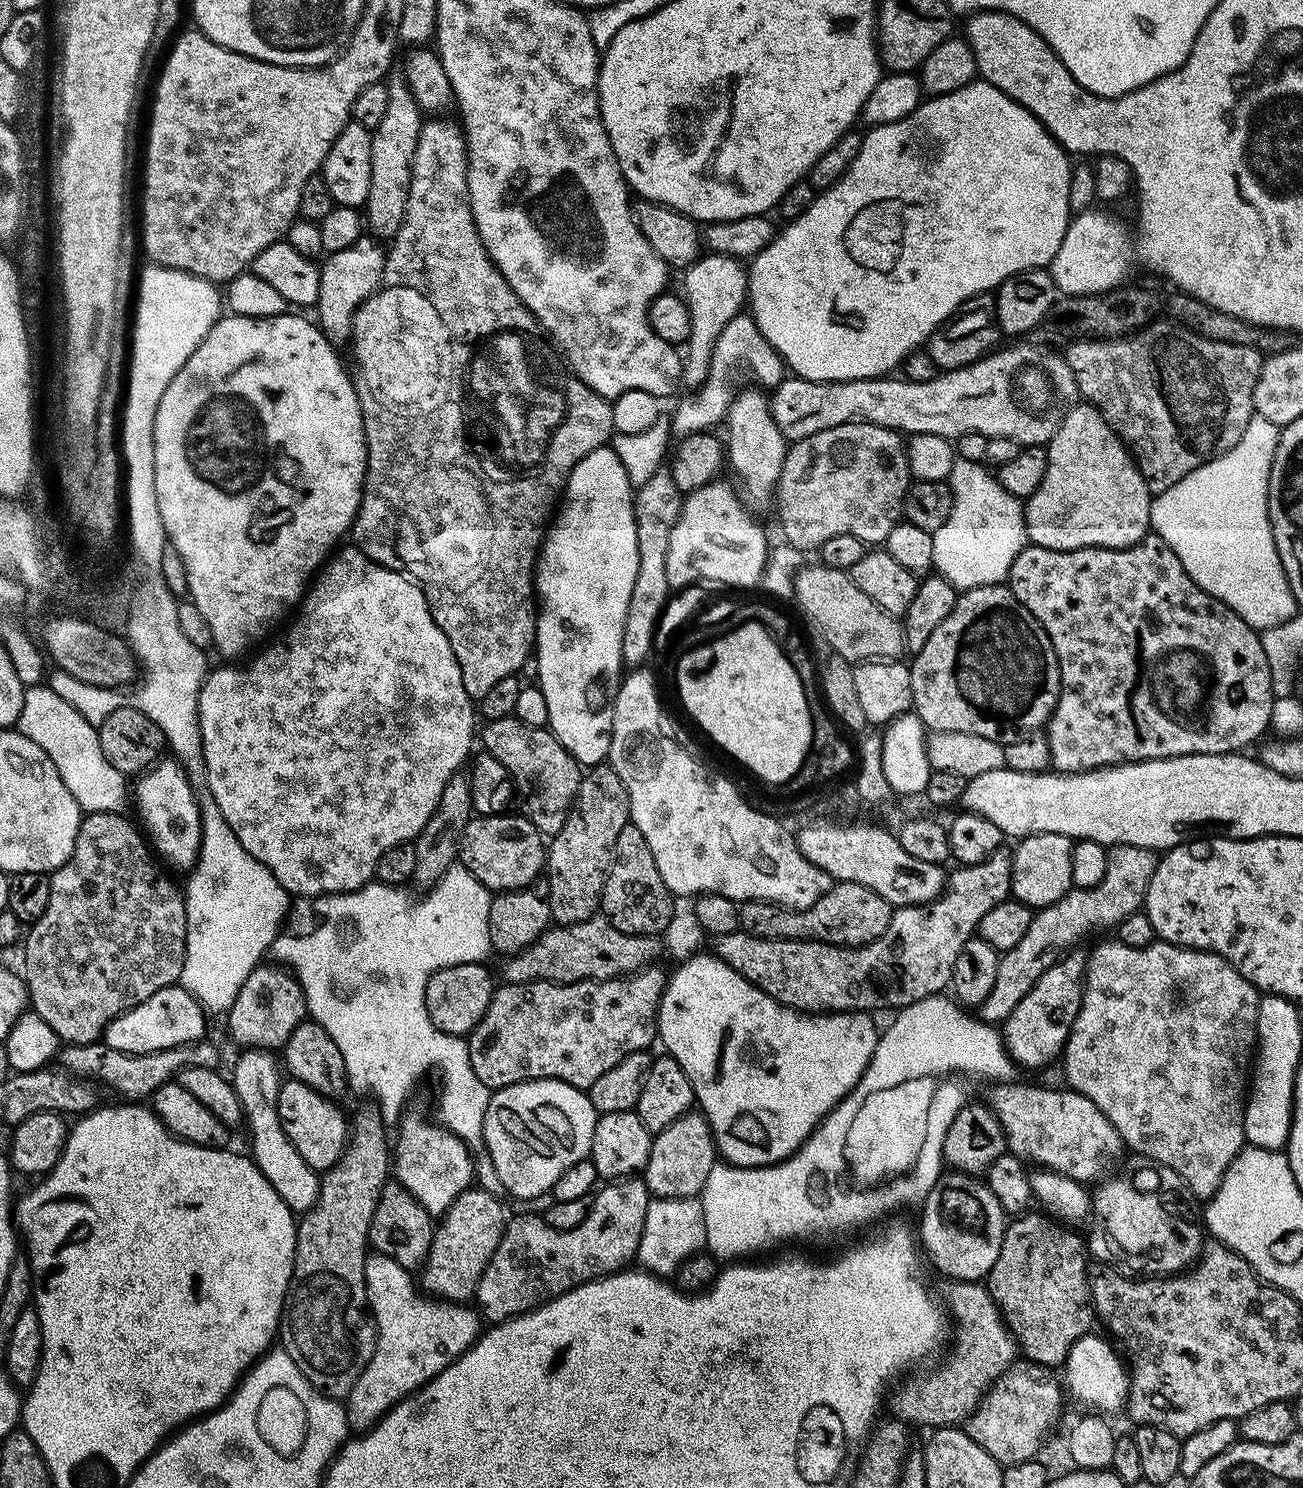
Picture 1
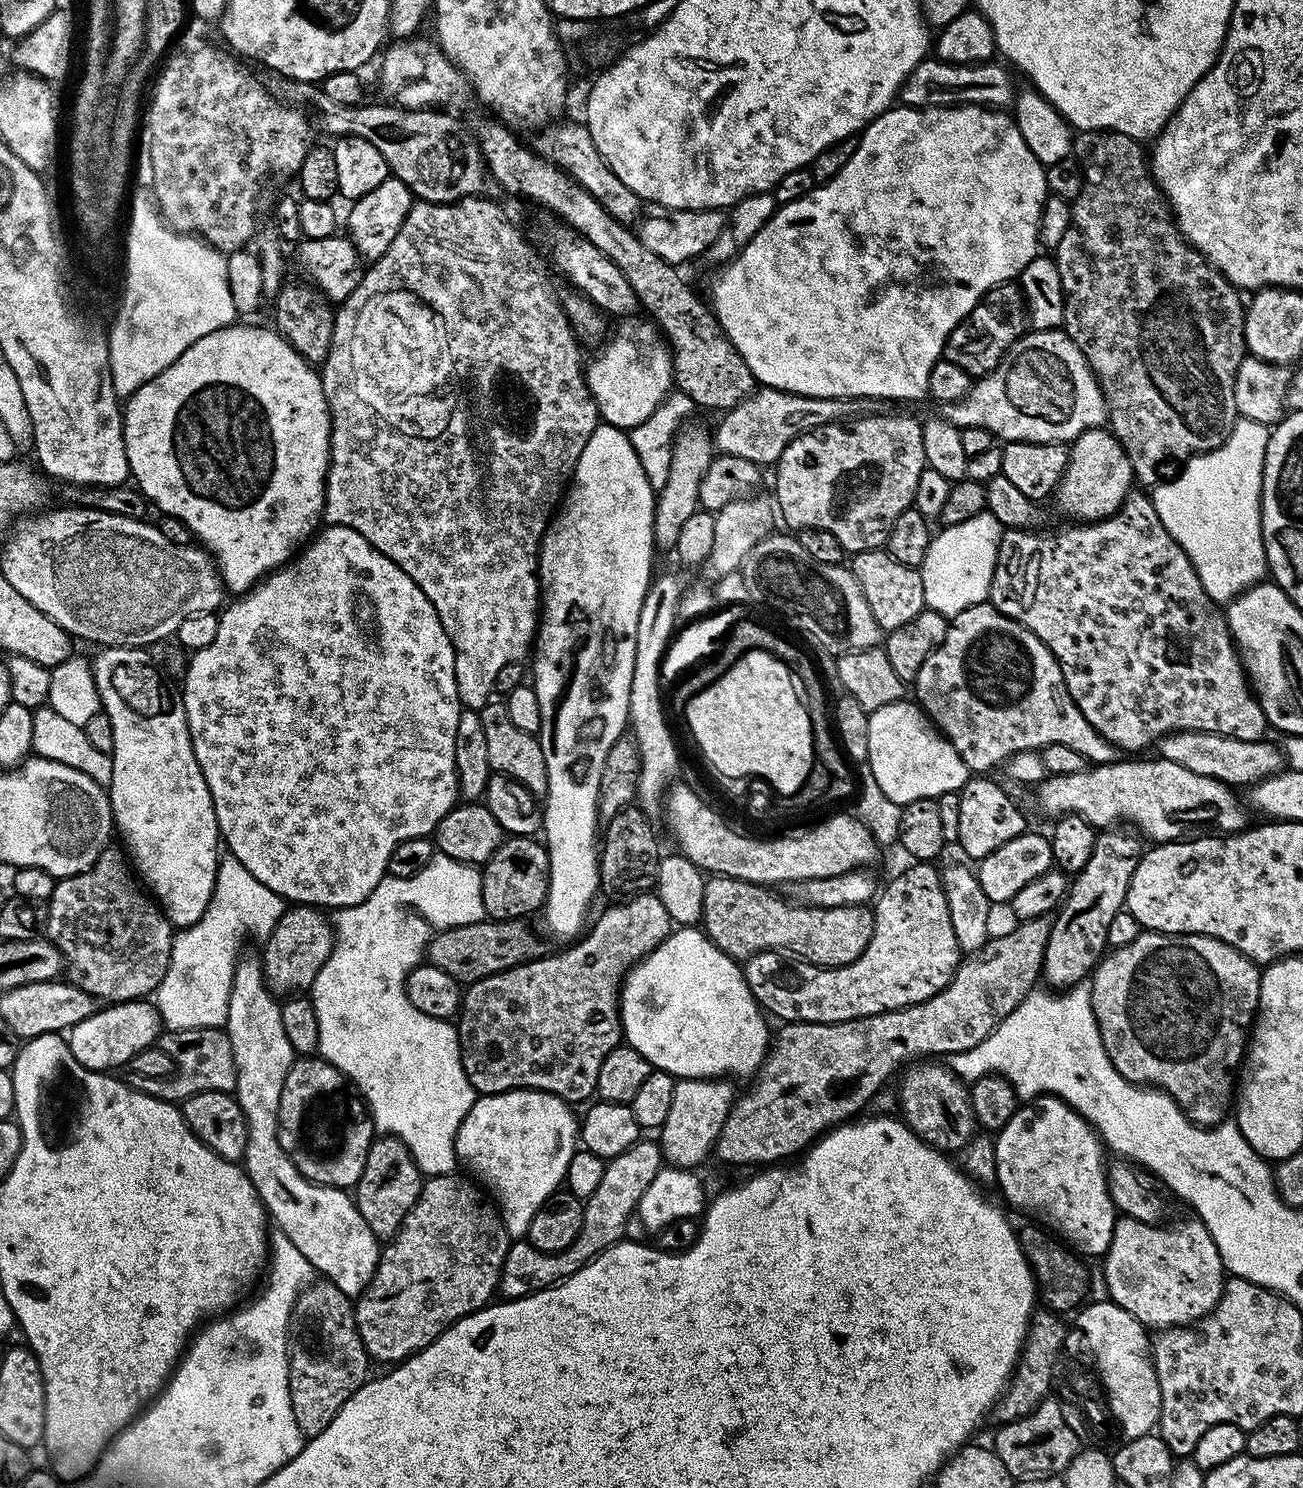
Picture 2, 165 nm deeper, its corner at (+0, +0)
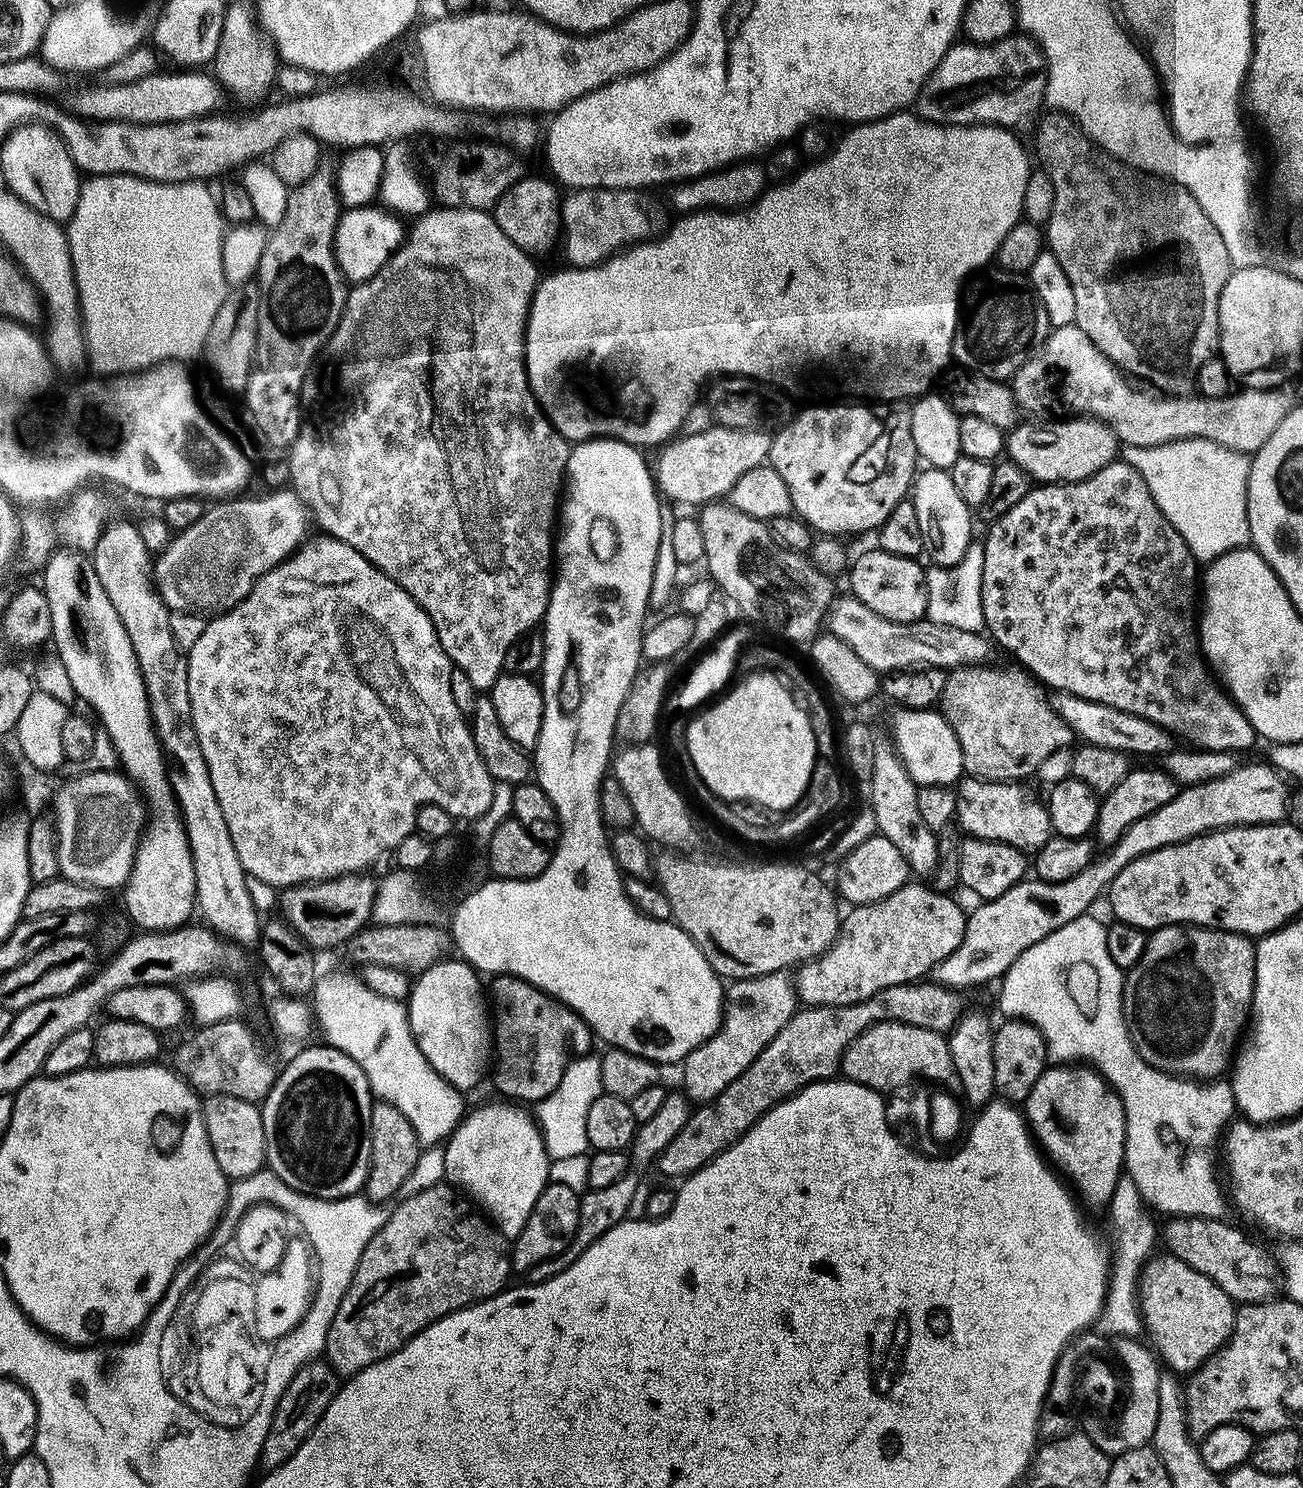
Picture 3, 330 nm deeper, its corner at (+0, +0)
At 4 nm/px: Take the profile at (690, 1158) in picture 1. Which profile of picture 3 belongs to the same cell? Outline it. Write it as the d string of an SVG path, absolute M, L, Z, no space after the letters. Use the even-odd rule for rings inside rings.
M775 972L769 976L755 976L753 980L735 981L727 989L727 1004L724 1019L720 1021L720 1030L702 1046L698 1046L682 1062L684 1068L683 1095L693 1105L709 1103L715 1100L758 1054L786 1026L786 1022L797 1011L798 997L791 979L784 972Z

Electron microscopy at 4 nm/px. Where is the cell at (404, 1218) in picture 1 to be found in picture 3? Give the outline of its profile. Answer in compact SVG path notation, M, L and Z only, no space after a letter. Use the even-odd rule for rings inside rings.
M376 1102L372 1108L372 1136L367 1141L368 1145L368 1176L364 1179L362 1189L363 1195L373 1202L384 1202L388 1200L395 1192L399 1193L403 1189L406 1178L410 1178L417 1171L416 1163L420 1160L420 1151L422 1145L416 1139L416 1132L410 1126L410 1122L402 1113L392 1104Z

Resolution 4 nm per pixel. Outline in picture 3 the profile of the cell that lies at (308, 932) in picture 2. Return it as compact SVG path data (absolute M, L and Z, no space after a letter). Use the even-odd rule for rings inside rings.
M357 874L355 876L340 876L337 880L322 880L319 884L297 884L294 888L285 888L283 889L282 895L284 896L280 900L280 908L284 911L284 920L289 924L290 927L293 928L295 935L299 937L301 941L309 949L315 950L315 948L336 948L343 945L345 942L352 939L353 936L356 935L357 932L360 931L361 928L365 927L366 921L370 916L370 909L372 907L372 899L376 897L376 889L378 887L377 881L374 879L371 880L371 875L368 874Z

